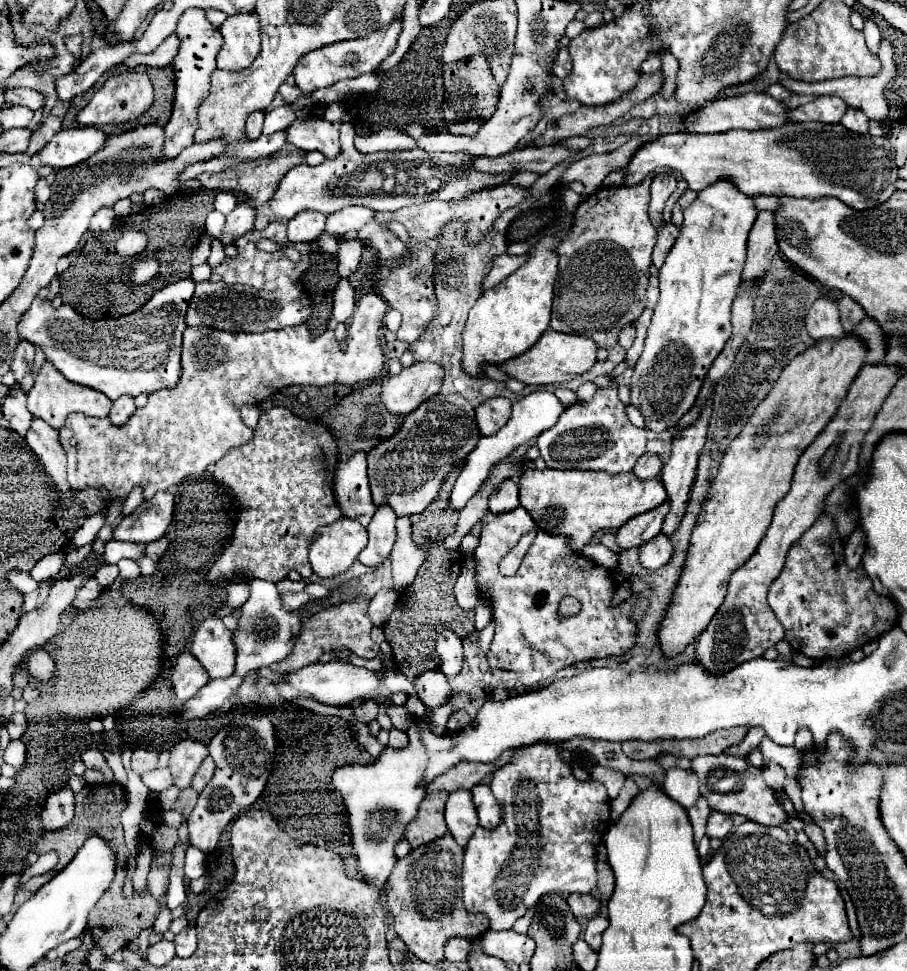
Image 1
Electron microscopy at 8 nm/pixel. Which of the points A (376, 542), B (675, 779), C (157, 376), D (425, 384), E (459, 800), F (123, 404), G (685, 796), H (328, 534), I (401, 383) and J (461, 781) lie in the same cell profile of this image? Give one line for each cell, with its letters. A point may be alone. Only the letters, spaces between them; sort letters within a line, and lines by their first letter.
A
B G
C
D I
E
F
H
J

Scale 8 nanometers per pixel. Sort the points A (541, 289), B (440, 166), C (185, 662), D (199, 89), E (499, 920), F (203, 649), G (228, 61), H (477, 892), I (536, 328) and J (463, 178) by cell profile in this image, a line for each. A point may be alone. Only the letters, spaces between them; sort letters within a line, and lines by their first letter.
A I
B J
C
D
E H
F
G

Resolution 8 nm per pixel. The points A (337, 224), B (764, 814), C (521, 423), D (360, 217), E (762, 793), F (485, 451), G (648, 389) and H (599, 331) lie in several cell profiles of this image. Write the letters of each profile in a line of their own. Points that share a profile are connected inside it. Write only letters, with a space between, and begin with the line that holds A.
A D
B E
C F
G
H

